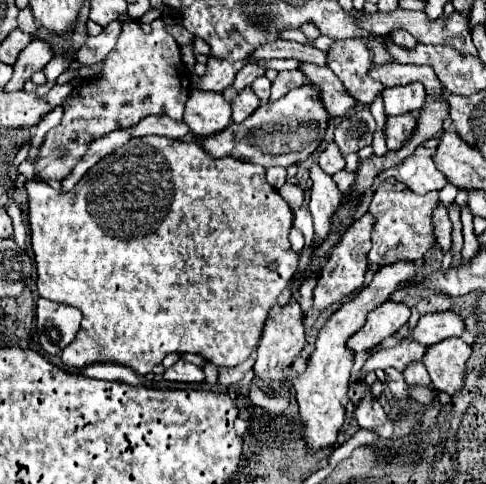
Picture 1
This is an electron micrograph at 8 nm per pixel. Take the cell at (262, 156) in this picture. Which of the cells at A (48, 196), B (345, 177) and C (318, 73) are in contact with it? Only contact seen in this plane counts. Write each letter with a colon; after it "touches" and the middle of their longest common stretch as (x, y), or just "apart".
A: touches (228, 155)
B: apart
C: touches (320, 98)

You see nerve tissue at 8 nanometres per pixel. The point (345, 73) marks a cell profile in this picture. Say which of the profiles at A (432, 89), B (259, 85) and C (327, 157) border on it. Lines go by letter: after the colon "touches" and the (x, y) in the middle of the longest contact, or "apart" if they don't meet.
A: touches (374, 78)
B: apart
C: apart

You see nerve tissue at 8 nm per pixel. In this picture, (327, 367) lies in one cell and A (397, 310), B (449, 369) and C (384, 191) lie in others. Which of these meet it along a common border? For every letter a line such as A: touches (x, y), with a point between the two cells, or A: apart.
A: touches (361, 327)
B: apart
C: touches (397, 261)

